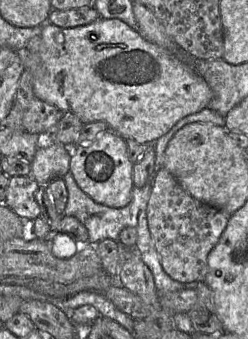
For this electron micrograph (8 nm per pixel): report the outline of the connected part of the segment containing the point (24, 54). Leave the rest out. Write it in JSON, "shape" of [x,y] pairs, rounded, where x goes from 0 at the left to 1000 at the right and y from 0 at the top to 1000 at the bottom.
{"shape":[[[403,50],[367,71],[294,83],[250,83],[190,62],[181,71],[173,71],[165,118],[169,127],[161,147],[149,156],[129,156],[105,142],[73,147],[97,192],[97,206],[117,209],[129,224],[133,265],[141,280],[161,295],[226,313],[226,319],[254,333],[286,330],[302,336],[339,366],[391,357],[423,360],[435,369],[440,383],[464,389],[500,410],[536,410],[560,425],[621,428],[625,419],[681,389],[681,383],[722,354],[835,319],[855,295],[859,268],[827,233],[782,201],[734,183],[673,145],[601,124],[556,91],[540,88],[484,56],[423,56]]]}

